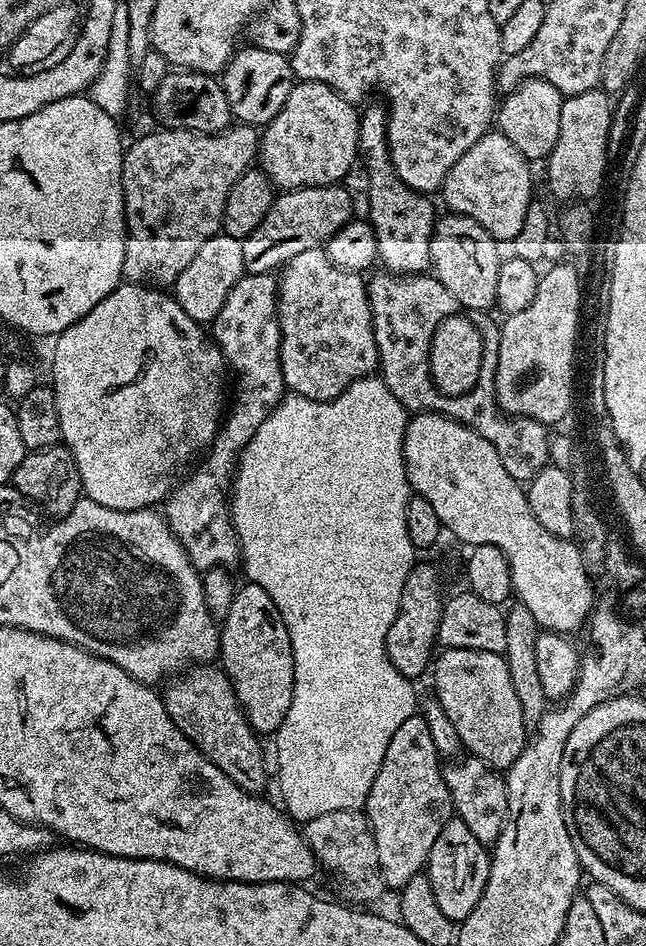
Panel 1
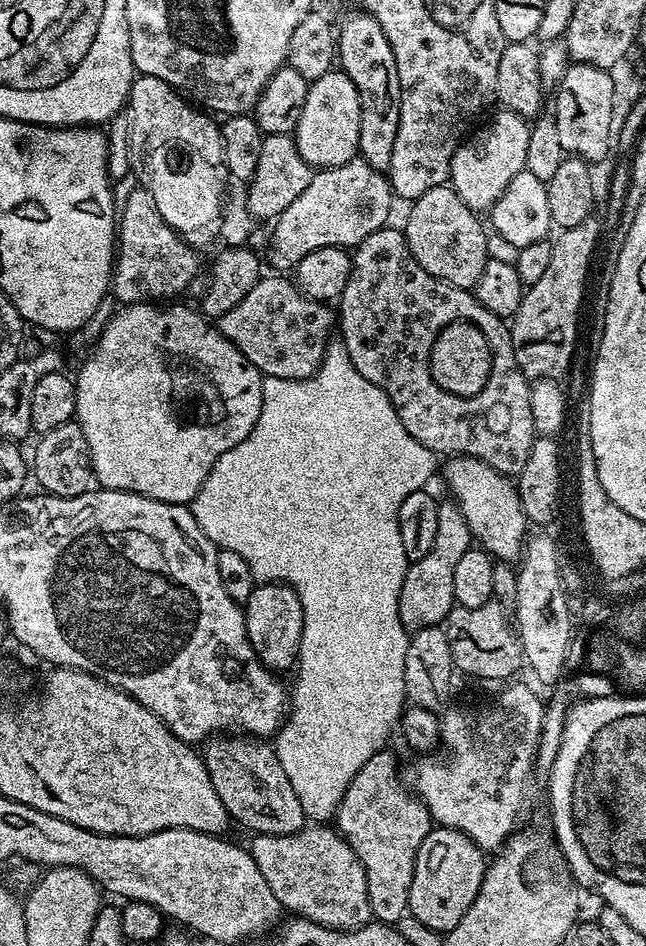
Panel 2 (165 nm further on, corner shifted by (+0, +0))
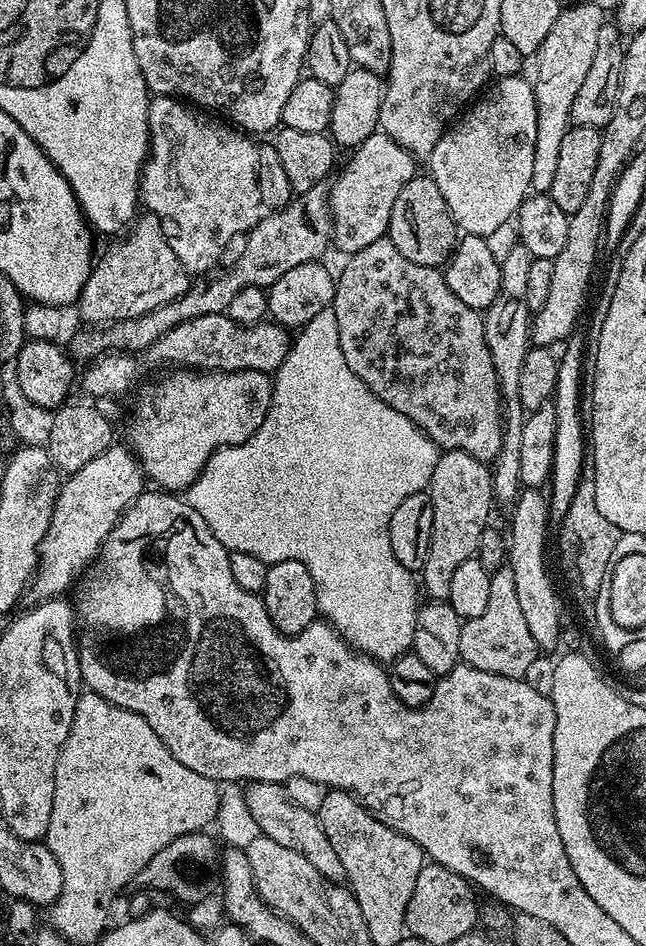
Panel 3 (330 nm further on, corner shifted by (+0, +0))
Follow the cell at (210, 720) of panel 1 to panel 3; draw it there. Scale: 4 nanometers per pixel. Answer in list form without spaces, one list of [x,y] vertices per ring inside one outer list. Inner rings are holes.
[[[252,782],[243,791],[246,806],[249,807],[250,814],[253,815],[254,822],[259,828],[259,835],[274,838],[274,842],[278,842],[278,846],[286,846],[286,850],[294,850],[294,854],[302,854],[302,858],[306,858],[306,862],[310,862],[310,866],[314,866],[314,870],[318,870],[318,874],[322,874],[324,880],[340,882],[345,879],[342,861],[338,859],[338,854],[334,854],[334,846],[330,846],[330,838],[326,838],[326,830],[322,830],[319,815],[298,806],[296,802],[291,800],[284,784],[257,784]]]

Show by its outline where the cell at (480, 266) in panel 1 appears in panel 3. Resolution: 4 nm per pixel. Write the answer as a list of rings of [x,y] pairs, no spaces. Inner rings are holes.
[[[417,174],[413,176],[410,182],[406,182],[406,186],[402,186],[402,190],[394,202],[394,210],[390,210],[390,222],[388,223],[386,238],[390,242],[394,242],[398,254],[410,258],[410,262],[418,262],[418,266],[440,268],[447,265],[448,259],[456,250],[458,229],[450,210],[446,206],[446,198],[442,198],[442,190],[438,190],[438,186],[432,181],[431,175]]]

